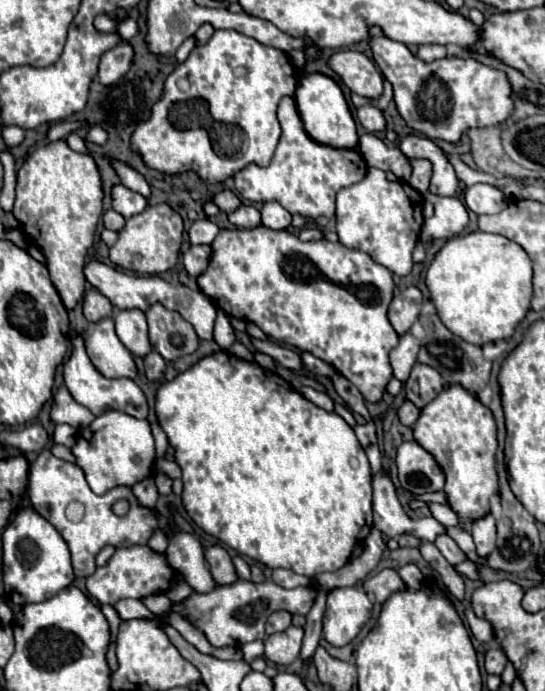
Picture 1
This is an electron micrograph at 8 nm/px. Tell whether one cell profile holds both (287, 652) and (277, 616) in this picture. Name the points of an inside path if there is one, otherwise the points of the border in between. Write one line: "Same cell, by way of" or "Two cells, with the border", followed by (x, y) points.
Two cells, with the border (266, 635), (271, 635), (272, 633), (285, 631), (286, 629), (288, 629), (288, 627), (291, 627), (293, 625)

